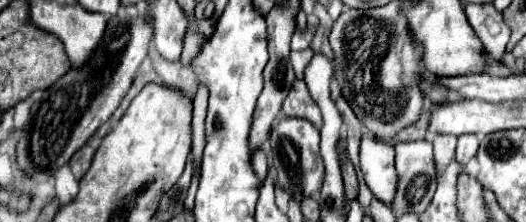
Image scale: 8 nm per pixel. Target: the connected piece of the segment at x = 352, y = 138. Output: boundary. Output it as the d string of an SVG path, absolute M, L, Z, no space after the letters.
M332 77L332 81L330 81L330 91L332 91L332 101L336 103L336 107L338 107L340 115L342 115L342 121L344 121L350 161L352 161L352 165L356 165L356 163L358 163L358 143L360 143L360 137L362 137L366 131L364 131L362 123L358 121L358 117L350 111L348 101L342 97L342 91L340 91L340 87L338 87L336 77Z

